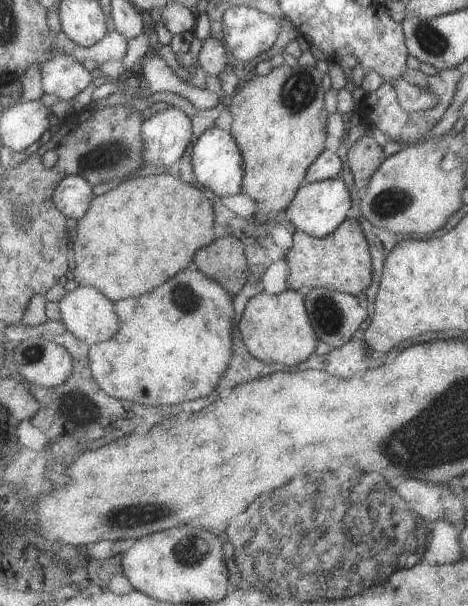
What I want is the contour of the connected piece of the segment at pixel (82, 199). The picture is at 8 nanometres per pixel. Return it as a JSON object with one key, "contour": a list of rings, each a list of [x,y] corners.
{"contour":[[[66,175],[55,188],[54,204],[70,222],[78,220],[86,216],[95,199],[92,187],[90,181],[82,175]]]}

